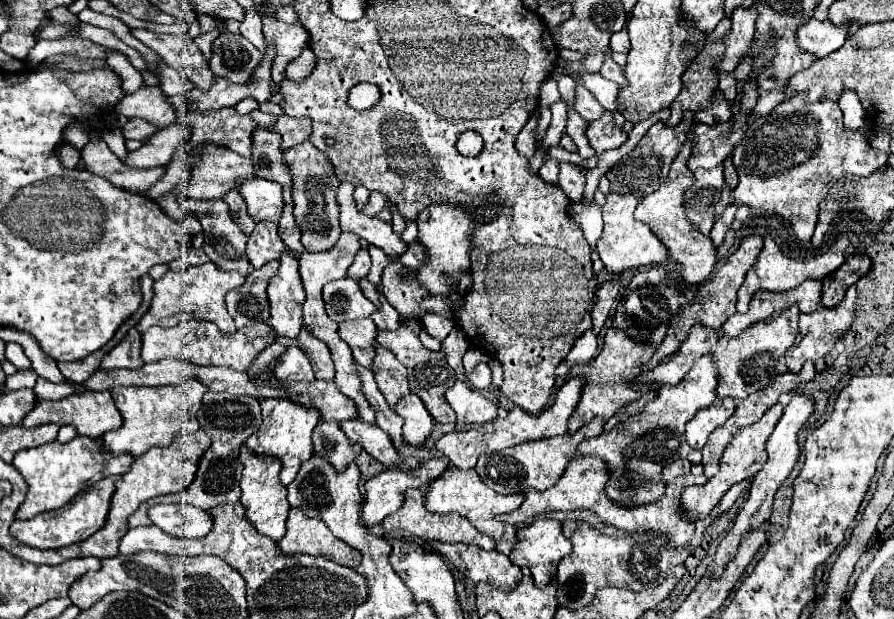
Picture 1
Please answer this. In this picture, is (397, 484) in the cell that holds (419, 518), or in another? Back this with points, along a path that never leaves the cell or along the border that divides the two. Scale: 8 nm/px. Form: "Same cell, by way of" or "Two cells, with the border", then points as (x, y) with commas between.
Two cells, with the border (382, 523), (386, 516), (389, 516), (390, 514), (397, 512), (403, 506), (405, 500), (405, 493), (410, 488), (425, 489)

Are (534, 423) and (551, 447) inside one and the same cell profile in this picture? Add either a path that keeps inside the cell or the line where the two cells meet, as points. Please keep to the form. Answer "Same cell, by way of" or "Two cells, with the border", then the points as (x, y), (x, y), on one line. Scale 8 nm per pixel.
Two cells, with the border (475, 469), (478, 458), (482, 454), (505, 450), (524, 442), (540, 441), (567, 433)

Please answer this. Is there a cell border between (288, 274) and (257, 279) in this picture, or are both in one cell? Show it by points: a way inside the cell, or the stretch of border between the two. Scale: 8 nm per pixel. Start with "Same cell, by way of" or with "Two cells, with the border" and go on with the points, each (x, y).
Two cells, with the border (266, 323), (270, 317), (270, 302), (268, 302), (267, 293), (268, 284), (278, 273), (280, 261)

